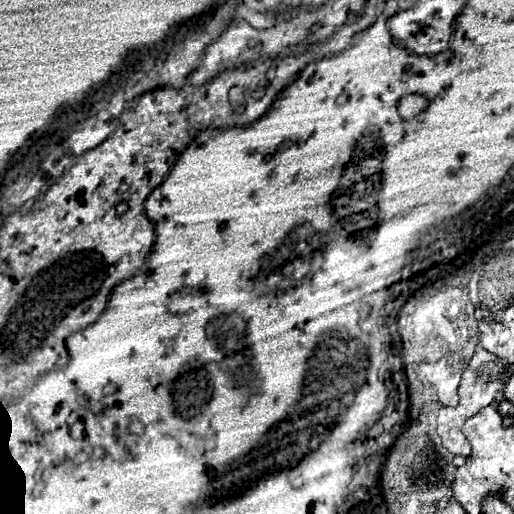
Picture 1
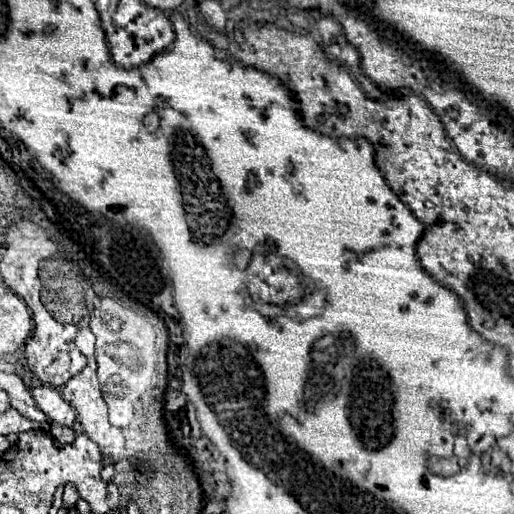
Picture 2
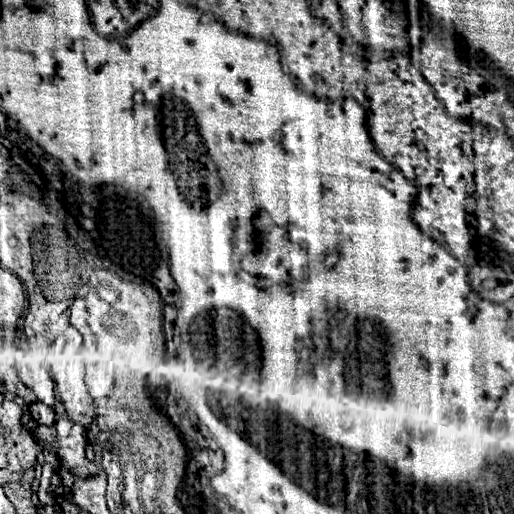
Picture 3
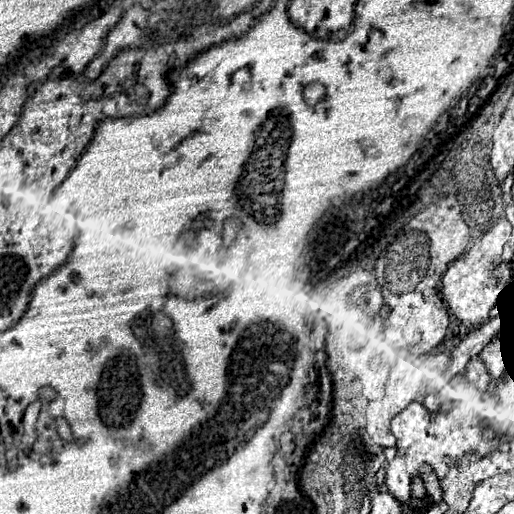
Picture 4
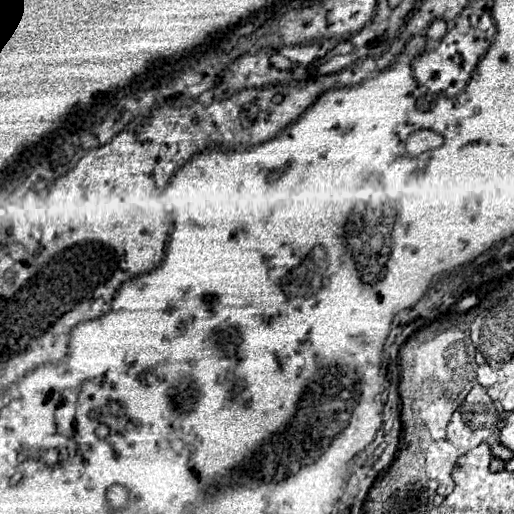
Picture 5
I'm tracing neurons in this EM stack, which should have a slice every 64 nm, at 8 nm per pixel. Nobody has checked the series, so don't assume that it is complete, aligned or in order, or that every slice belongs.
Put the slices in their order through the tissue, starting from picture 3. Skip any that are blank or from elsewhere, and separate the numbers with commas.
3, 2, 4, 1, 5

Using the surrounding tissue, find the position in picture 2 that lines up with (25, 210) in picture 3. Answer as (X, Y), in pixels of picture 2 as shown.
(33, 233)

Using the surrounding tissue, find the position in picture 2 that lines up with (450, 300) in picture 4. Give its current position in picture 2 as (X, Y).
(21, 333)

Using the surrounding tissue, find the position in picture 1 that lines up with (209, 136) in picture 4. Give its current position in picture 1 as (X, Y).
(306, 146)

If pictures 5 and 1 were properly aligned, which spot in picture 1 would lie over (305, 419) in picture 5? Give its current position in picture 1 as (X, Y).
(315, 399)

